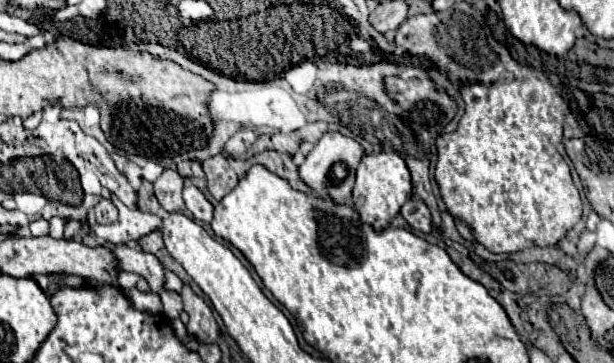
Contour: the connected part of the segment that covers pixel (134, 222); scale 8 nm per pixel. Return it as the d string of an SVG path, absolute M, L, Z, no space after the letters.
M119 203L119 223L111 225L99 225L91 219L89 231L95 235L99 243L111 243L111 245L121 245L129 241L137 241L139 237L155 231L161 227L161 219L153 213L143 213L137 207L125 207Z

